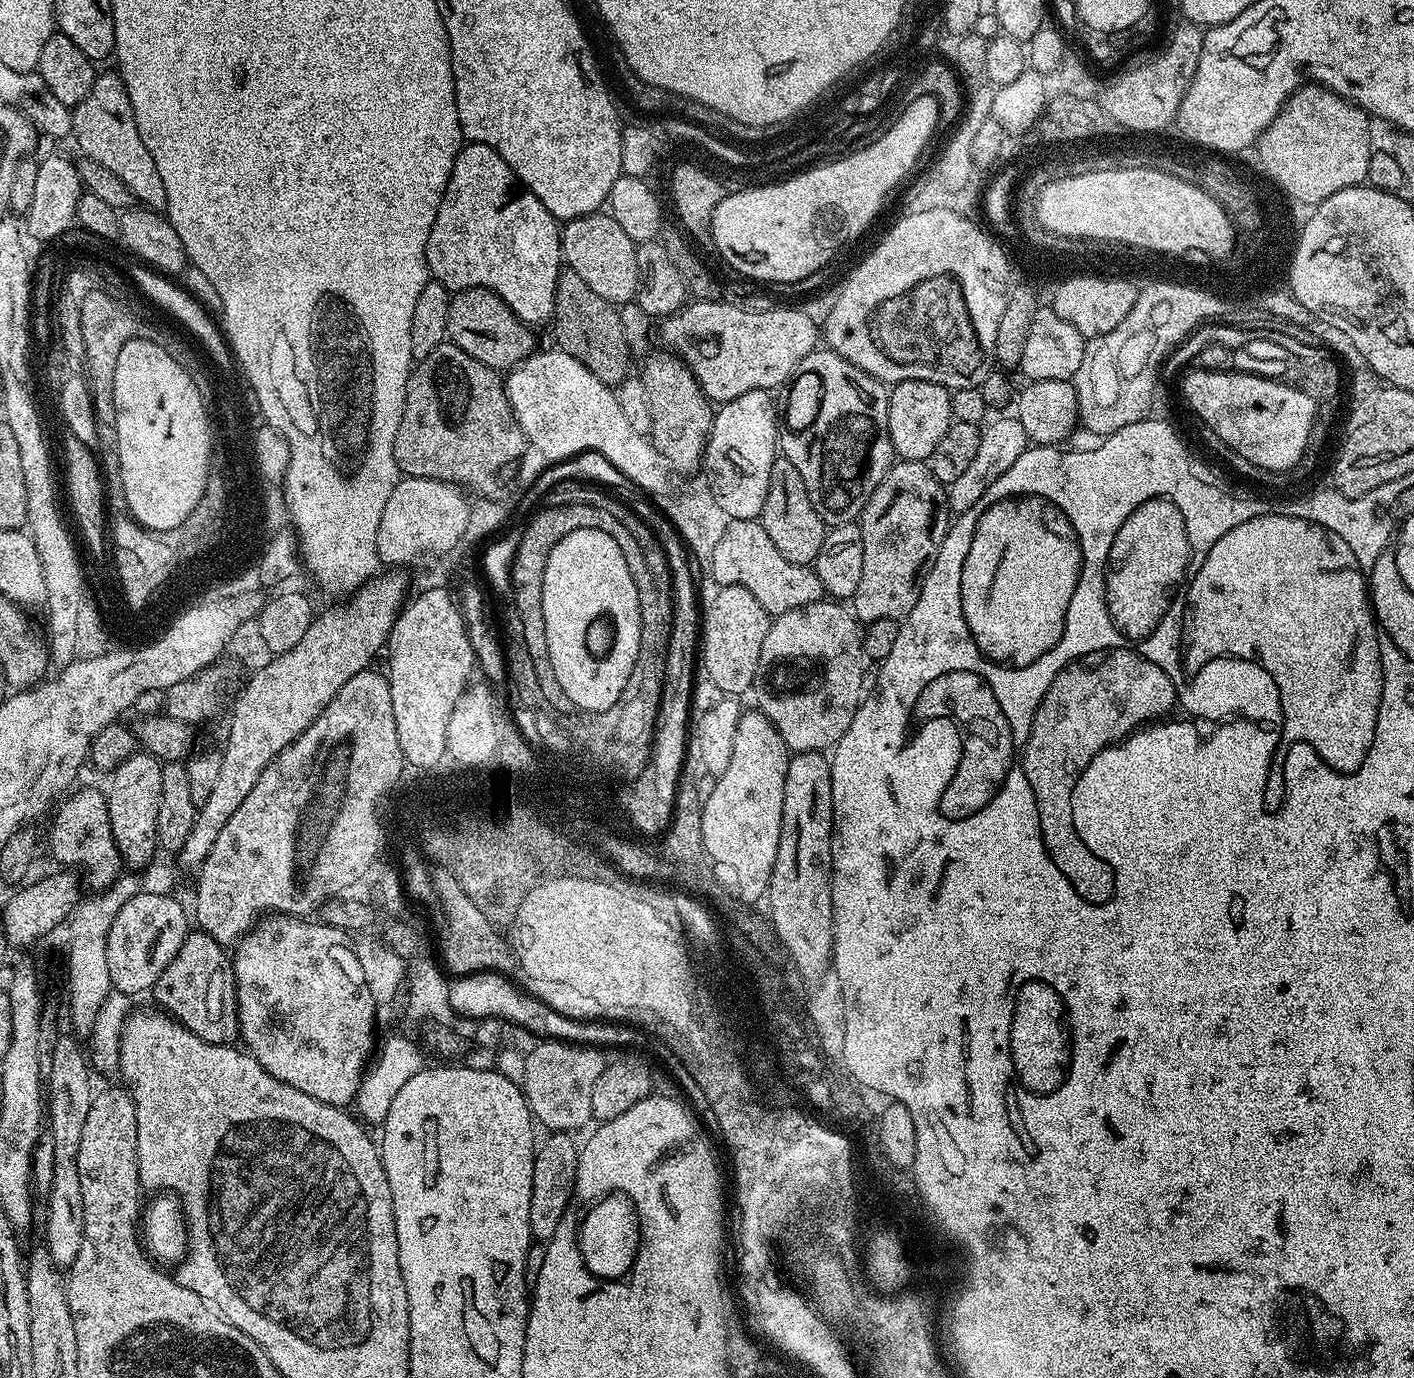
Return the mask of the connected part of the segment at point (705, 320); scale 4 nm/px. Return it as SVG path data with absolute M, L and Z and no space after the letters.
M717 300L706 305L697 302L696 308L688 309L683 316L662 326L658 330L658 336L664 339L664 344L668 347L665 349L671 350L688 365L709 401L722 405L734 398L742 398L742 394L750 394L750 390L776 390L779 384L784 386L792 380L800 363L818 348L817 321L815 324L804 312L807 311L800 306L769 306L755 312L738 310L738 306L730 306Z

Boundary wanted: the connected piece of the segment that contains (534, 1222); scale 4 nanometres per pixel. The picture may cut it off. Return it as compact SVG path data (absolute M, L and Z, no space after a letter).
M554 1132L545 1135L545 1140L539 1141L532 1157L532 1189L530 1190L530 1230L537 1241L546 1242L558 1230L558 1226L569 1215L568 1203L574 1200L576 1190L576 1167L578 1166L578 1144L567 1132Z

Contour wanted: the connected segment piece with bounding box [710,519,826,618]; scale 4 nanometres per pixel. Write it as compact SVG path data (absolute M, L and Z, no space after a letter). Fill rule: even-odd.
M759 519L729 520L722 536L710 554L712 560L711 579L720 586L742 586L762 602L768 615L775 618L790 610L798 610L807 604L818 604L826 593L818 574L811 568L794 562L786 562L778 554L770 534Z

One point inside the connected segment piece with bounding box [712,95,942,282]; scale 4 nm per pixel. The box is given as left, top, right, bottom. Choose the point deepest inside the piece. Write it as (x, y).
(779, 233)

